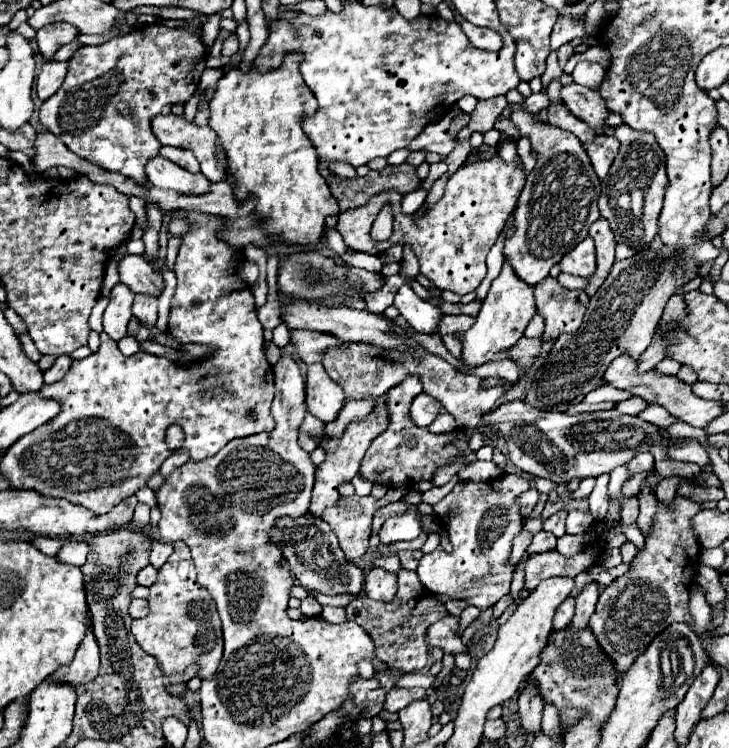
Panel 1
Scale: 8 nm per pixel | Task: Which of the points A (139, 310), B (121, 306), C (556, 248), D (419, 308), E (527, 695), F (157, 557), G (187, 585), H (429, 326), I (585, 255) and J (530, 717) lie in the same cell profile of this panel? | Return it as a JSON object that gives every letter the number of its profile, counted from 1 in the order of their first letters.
{"A":1,"B":2,"C":3,"D":4,"E":5,"F":6,"G":7,"H":4,"I":8,"J":5}

